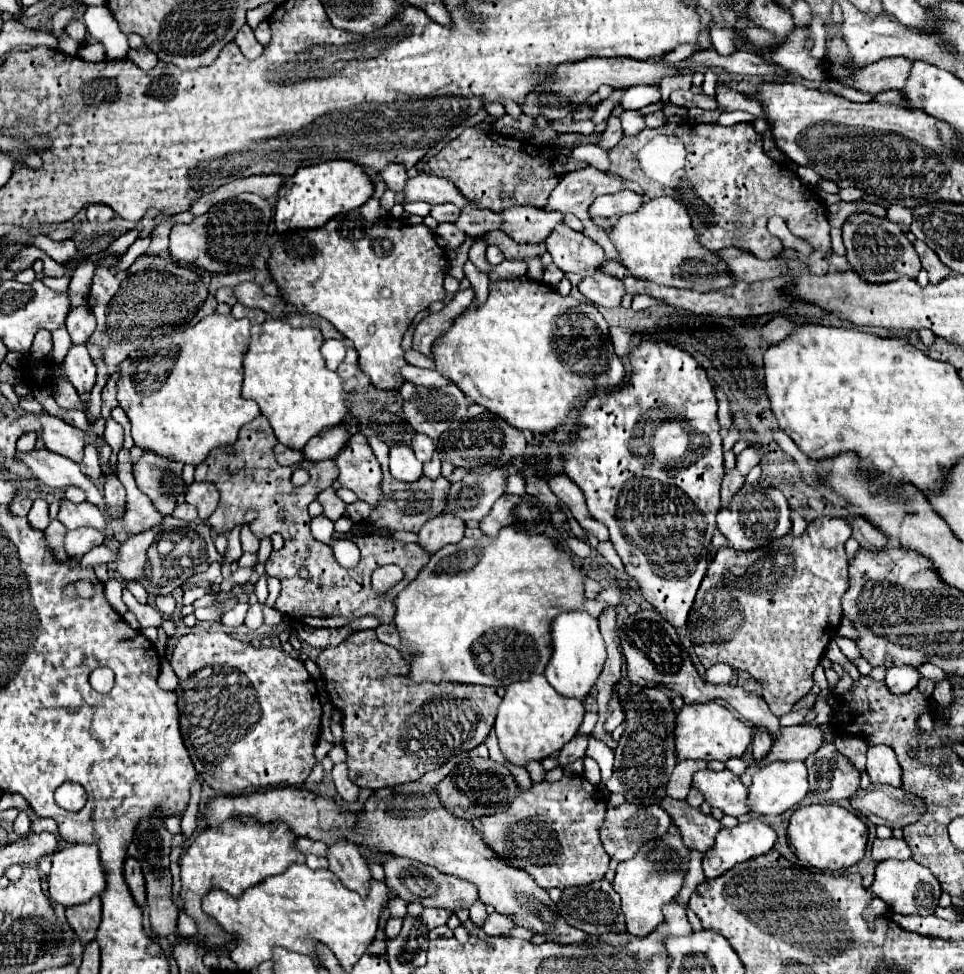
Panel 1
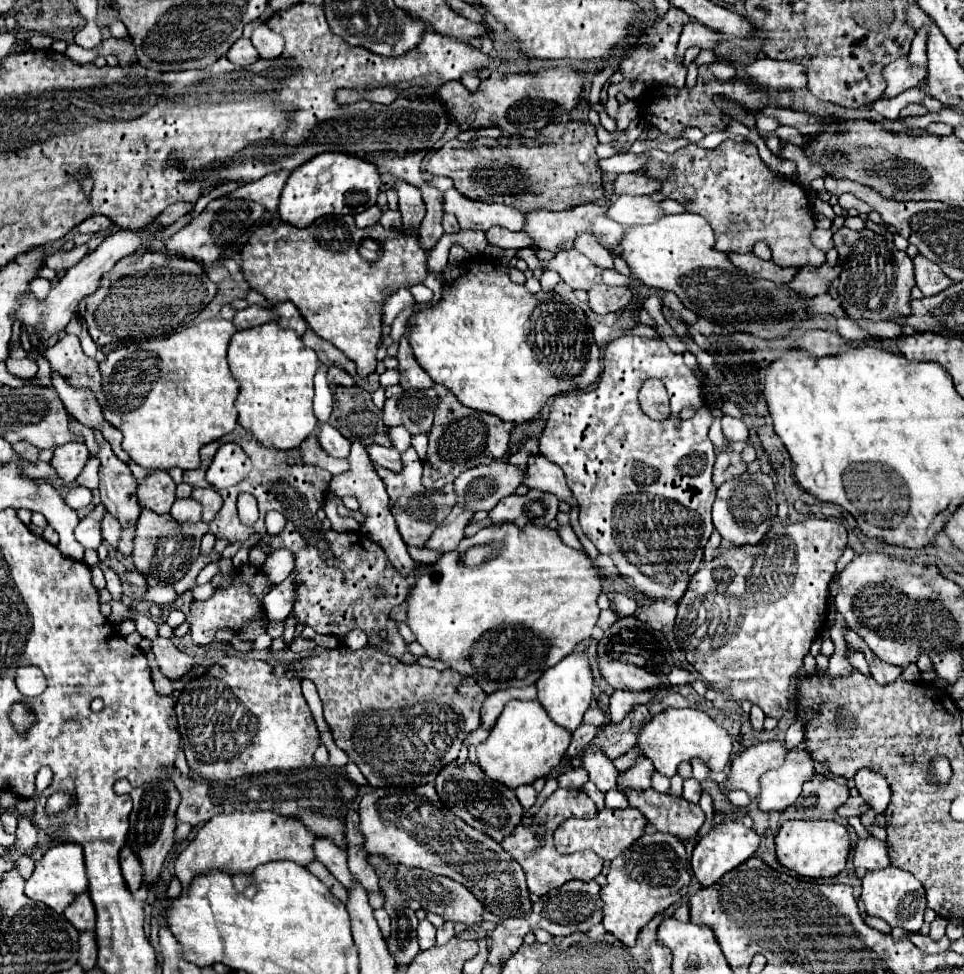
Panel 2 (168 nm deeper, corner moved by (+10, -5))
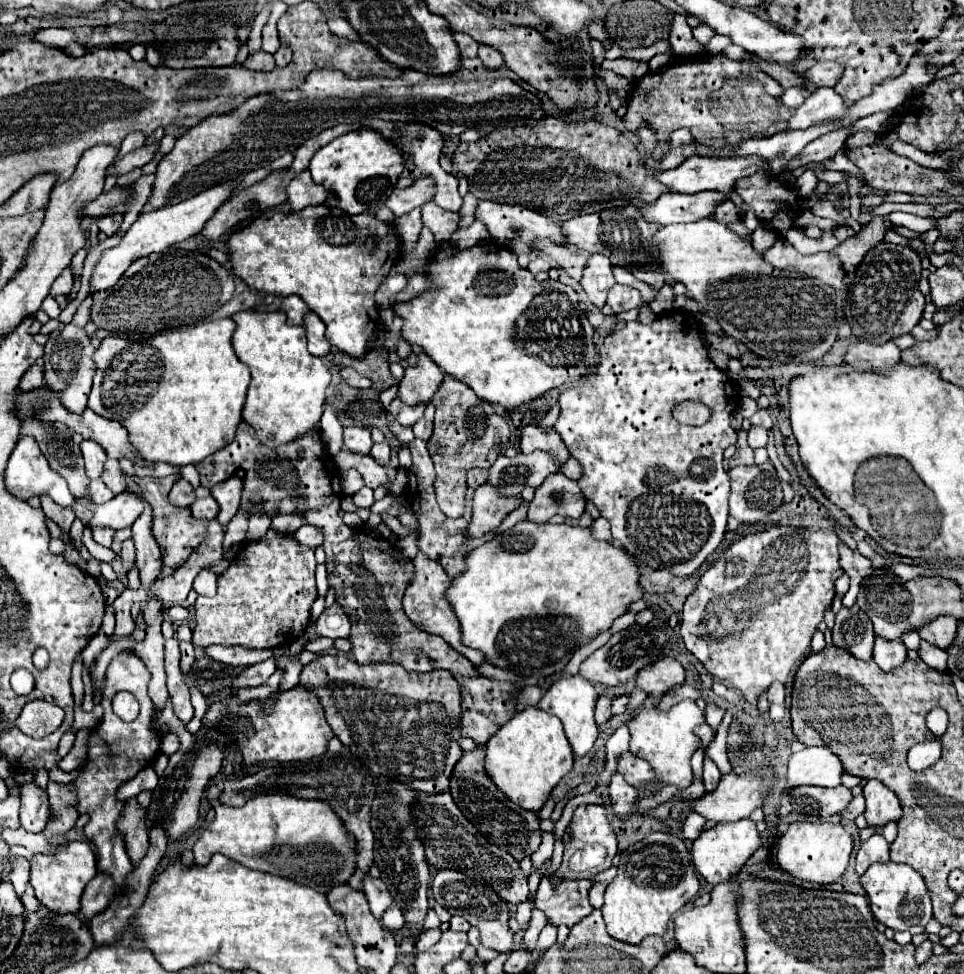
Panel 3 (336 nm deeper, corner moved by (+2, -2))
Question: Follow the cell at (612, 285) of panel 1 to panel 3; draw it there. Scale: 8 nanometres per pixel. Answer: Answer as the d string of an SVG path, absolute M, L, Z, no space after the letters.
M615 284L609 292L609 300L607 304L613 308L615 314L625 312L625 310L633 310L639 308L643 304L643 298L639 294L639 290L631 288L631 286L623 286L623 284Z

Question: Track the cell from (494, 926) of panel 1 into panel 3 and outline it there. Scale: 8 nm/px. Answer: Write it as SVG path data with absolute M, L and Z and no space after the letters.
M549 878L541 880L543 896L535 898L535 906L541 908L549 922L567 924L569 928L589 916L593 912L587 892L591 888L591 880L565 880L557 890L551 888Z

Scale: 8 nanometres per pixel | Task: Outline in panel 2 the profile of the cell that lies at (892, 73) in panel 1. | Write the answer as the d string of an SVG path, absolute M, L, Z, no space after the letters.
M907 59L893 61L883 69L883 79L885 79L887 87L885 87L881 97L883 99L897 97L905 89L915 87L917 83L921 83L921 79L925 79L925 75L927 75L927 71L921 71L919 67L909 67Z

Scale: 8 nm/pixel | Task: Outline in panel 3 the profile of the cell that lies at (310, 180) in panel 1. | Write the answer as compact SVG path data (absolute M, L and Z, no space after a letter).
M359 128L319 148L311 158L309 172L317 184L329 188L331 198L327 200L327 206L337 206L349 214L361 214L373 212L377 206L385 204L403 172L403 166L403 152L393 142L373 128Z

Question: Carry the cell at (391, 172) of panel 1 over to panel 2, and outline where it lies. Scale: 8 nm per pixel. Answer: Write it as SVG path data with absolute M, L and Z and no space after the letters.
M395 179L391 183L391 189L395 189L399 197L399 211L403 215L403 231L417 233L425 217L425 203L421 199L421 191L403 179Z

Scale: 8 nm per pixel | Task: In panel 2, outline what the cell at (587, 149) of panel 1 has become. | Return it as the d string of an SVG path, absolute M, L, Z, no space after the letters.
M623 153L623 155L613 155L609 159L599 159L599 169L603 173L631 173L641 169L643 163L645 163L645 157Z

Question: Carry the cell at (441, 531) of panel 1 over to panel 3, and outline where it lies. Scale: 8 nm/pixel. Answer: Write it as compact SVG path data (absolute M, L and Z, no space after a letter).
M489 484L479 486L473 498L473 518L467 528L469 538L479 538L495 530L501 524L501 520L521 504L521 496L505 496L495 486Z

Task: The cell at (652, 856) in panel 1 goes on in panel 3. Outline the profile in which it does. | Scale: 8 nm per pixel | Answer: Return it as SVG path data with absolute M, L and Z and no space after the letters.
M655 832L621 852L619 874L607 886L605 904L601 908L605 924L607 924L607 932L615 940L621 940L627 944L641 944L641 940L647 936L663 936L667 932L671 914L679 912L687 902L691 902L697 896L697 892L699 892L699 880L697 880L697 874L695 874L695 868L691 862L691 854L689 854L685 842L675 834Z

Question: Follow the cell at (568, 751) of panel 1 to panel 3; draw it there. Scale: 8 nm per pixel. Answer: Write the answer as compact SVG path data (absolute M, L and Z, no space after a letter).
M601 694L601 696L597 698L597 706L595 706L597 726L605 724L609 718L611 718L611 698L607 698L605 694Z

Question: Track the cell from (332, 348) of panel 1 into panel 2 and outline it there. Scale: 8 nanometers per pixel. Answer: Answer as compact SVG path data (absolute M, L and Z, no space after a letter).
M319 365L317 373L315 373L315 415L319 419L319 423L325 423L331 415L331 407L333 407L333 395L327 383L327 365Z

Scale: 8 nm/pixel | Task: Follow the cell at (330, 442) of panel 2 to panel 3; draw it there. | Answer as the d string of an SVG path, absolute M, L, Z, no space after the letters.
M345 428L345 446L357 454L369 454L371 450L371 430L369 428Z

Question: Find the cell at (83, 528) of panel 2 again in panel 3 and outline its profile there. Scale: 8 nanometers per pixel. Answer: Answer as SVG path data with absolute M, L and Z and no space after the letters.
M135 492L117 494L113 500L95 508L89 528L95 528L95 526L105 526L113 530L127 528L141 516L143 508L145 508L143 500Z

